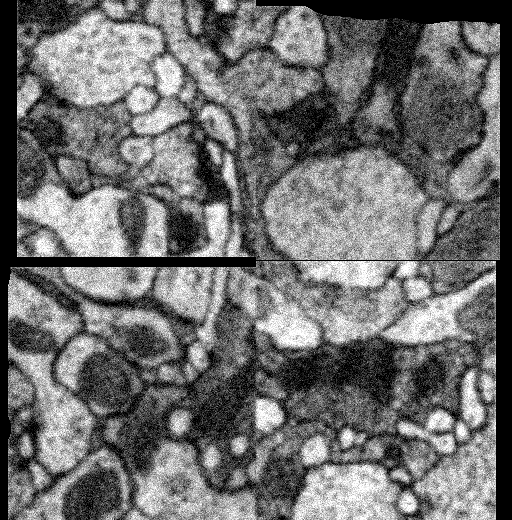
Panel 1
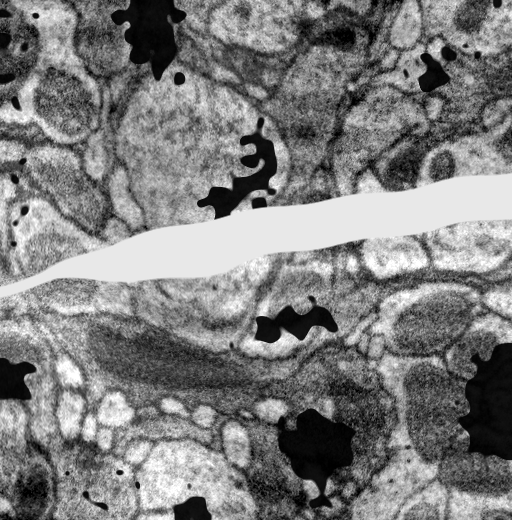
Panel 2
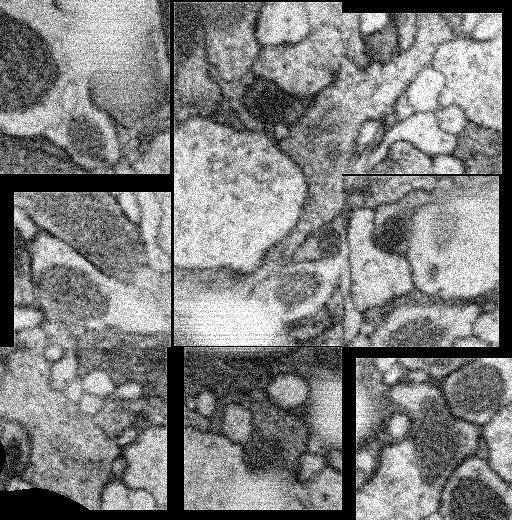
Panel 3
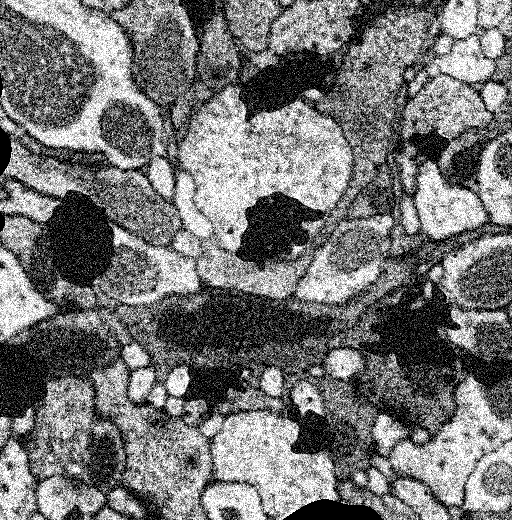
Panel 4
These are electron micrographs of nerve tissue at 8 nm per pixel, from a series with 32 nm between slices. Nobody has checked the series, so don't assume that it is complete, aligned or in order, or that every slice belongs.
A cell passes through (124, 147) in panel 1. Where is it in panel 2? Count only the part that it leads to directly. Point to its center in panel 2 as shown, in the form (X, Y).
(434, 107)

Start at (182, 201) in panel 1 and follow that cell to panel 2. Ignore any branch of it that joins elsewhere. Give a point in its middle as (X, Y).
(397, 166)

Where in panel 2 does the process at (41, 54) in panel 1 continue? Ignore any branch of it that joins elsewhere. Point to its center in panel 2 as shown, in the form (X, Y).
(482, 9)

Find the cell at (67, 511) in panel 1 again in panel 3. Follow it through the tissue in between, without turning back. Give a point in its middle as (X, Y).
(481, 510)

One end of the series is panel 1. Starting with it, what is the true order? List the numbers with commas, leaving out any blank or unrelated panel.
1, 3, 4, 2

